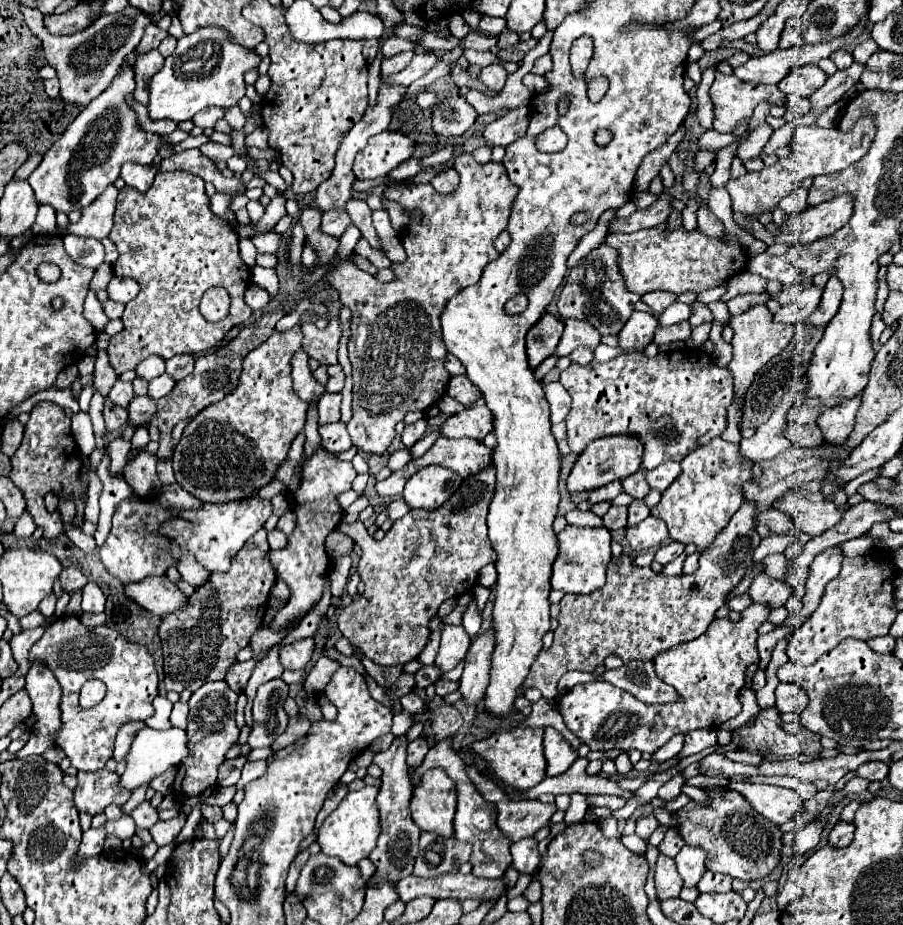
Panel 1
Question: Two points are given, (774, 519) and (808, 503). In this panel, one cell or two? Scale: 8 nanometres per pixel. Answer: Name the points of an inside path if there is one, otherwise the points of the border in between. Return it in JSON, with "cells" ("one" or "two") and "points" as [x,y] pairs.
{"cells":"two","points":[[778,509],[781,512],[784,512],[785,514],[789,514],[789,516],[791,516],[791,518],[795,520],[796,525],[798,526],[798,530]]}

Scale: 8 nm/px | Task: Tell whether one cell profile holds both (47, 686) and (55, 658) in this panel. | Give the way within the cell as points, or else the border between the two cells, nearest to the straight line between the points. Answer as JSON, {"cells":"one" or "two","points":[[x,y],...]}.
{"cells":"two","points":[[30,665],[33,665],[36,661],[43,662],[55,675],[62,688],[60,705],[64,726],[58,735],[56,747]]}

